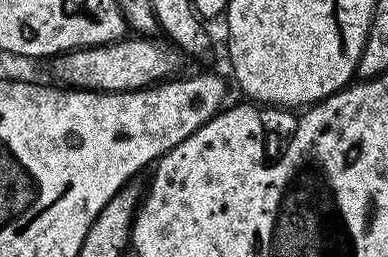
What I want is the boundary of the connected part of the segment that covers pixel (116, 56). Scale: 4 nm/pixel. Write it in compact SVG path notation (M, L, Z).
M129 36L105 46L84 46L81 50L68 50L52 59L53 74L58 83L69 88L119 92L120 90L148 90L182 73L186 55L168 40L153 42L149 36Z

